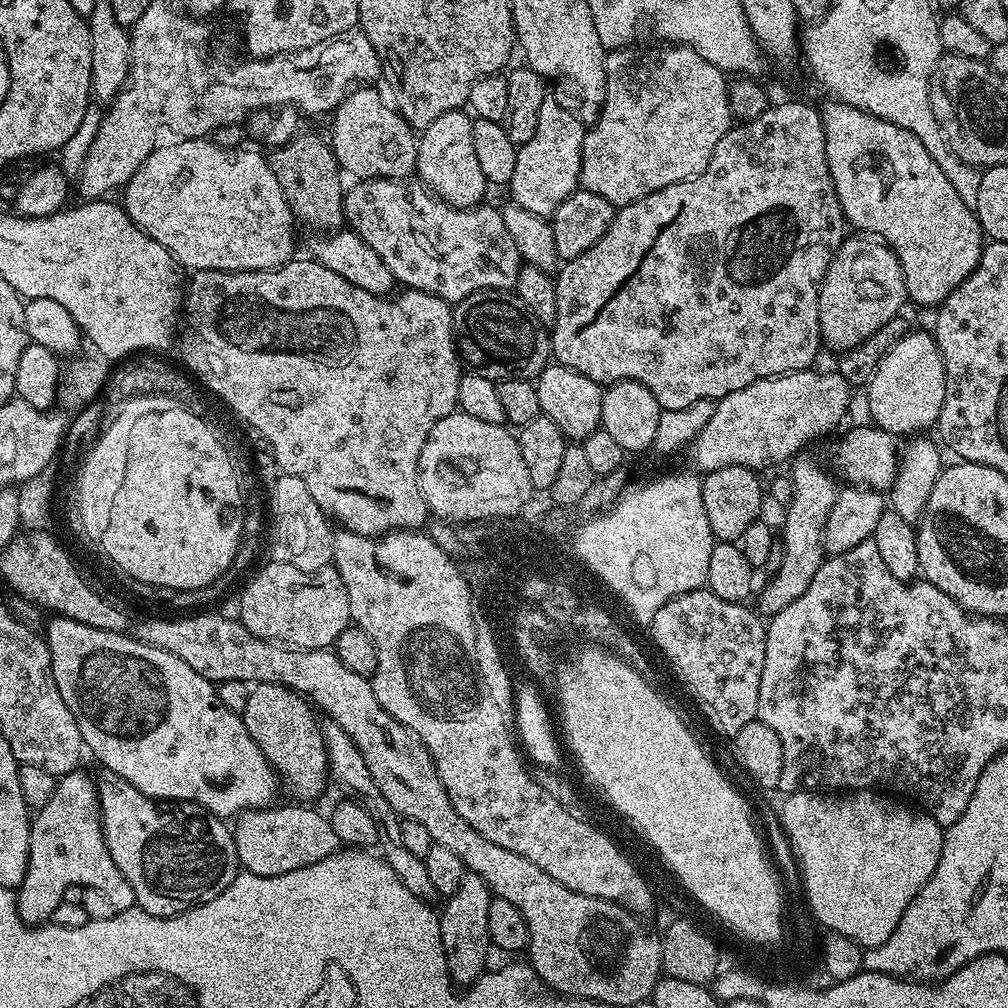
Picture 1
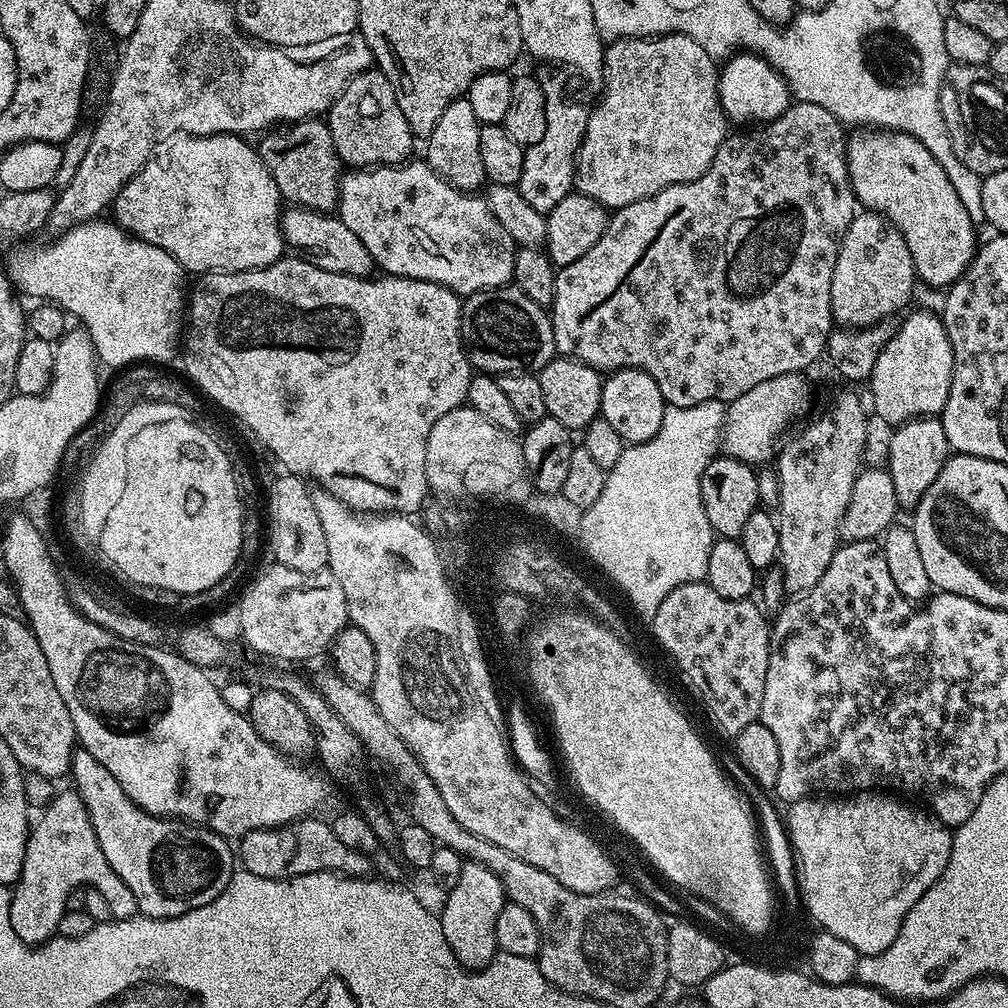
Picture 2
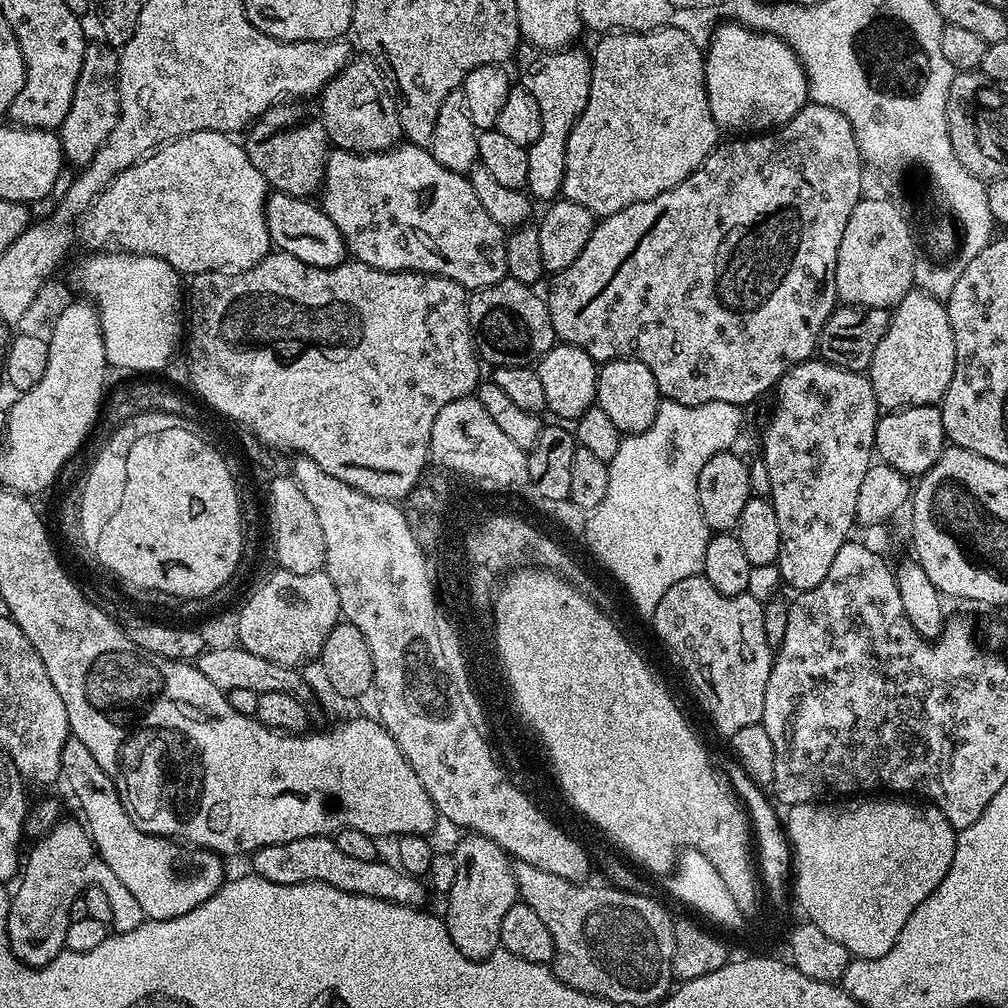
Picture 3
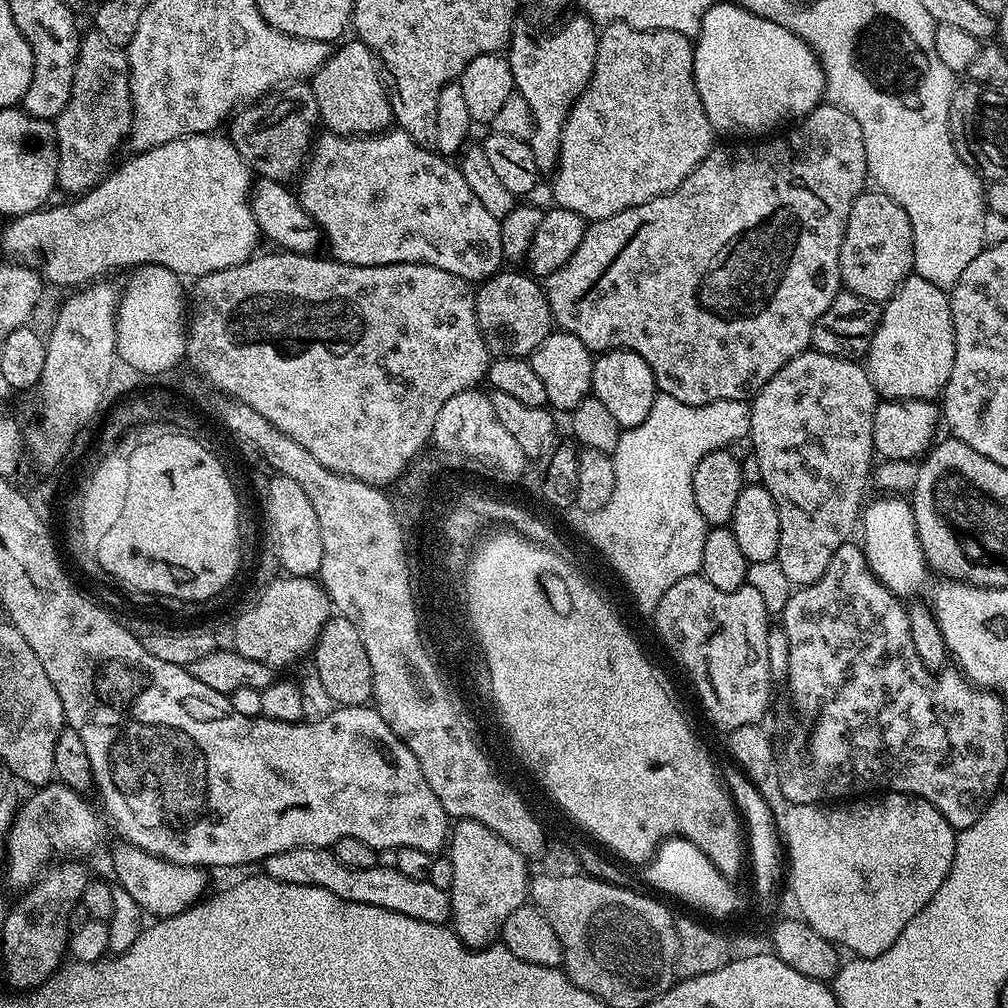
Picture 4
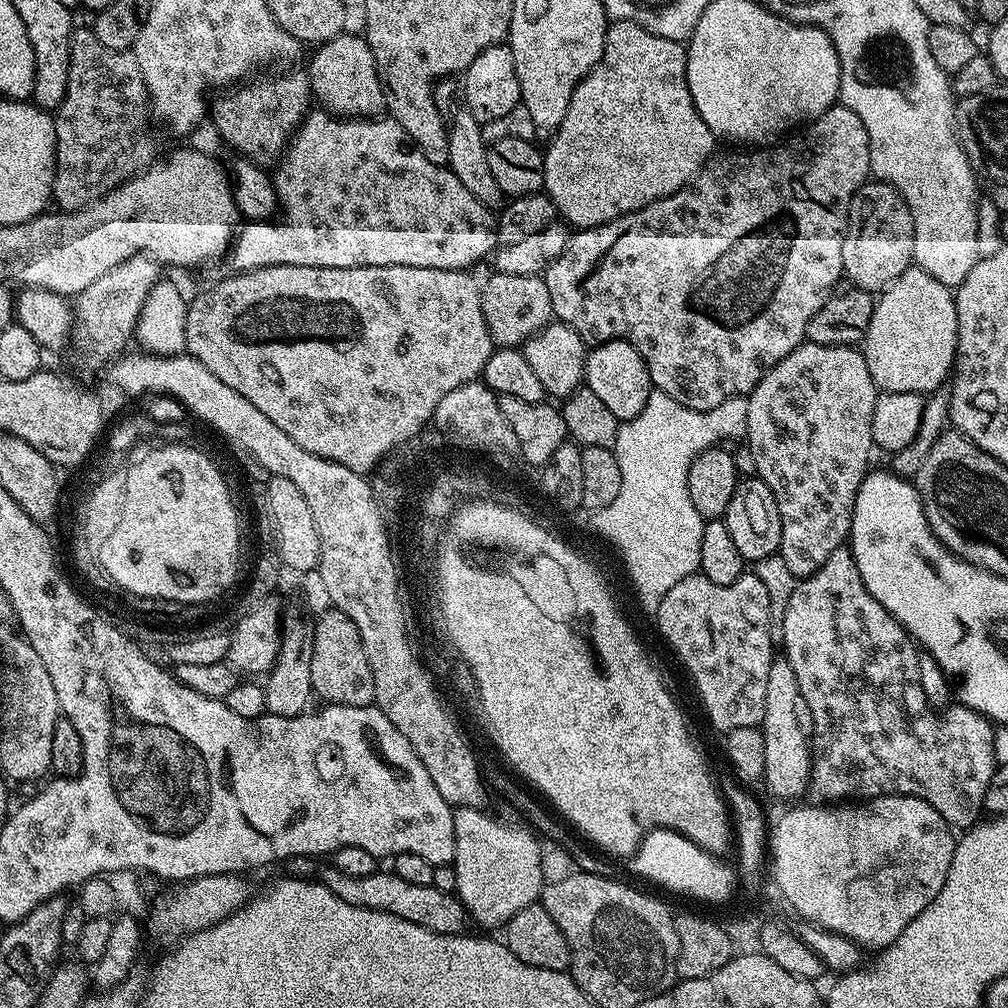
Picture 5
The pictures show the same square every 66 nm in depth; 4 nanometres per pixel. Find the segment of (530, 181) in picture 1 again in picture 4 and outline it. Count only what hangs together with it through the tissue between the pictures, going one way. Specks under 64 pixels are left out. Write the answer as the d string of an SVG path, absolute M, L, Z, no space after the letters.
M576 14L553 32L535 32L532 28L513 27L512 40L506 49L506 59L516 83L515 91L526 98L530 114L534 118L534 130L530 141L534 150L534 162L541 173L555 169L560 158L562 130L576 99L584 93L592 77L596 51L598 50L598 28L583 14Z

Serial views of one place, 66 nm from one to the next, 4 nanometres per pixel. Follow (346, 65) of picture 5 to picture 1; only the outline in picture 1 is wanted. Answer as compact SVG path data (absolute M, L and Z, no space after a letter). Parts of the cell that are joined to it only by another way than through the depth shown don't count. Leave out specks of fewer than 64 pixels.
M357 86L338 105L332 120L330 143L337 160L347 161L348 148L360 148L360 156L376 159L376 168L384 178L408 178L416 172L417 133L404 121L403 116L391 103L388 104L372 89L372 86Z

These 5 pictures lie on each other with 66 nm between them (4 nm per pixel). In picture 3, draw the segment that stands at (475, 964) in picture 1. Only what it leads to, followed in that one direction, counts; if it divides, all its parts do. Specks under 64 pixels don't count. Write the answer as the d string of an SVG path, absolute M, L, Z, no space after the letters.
M475 834L461 836L464 837L451 853L457 870L454 884L446 893L448 913L443 913L442 919L462 955L471 960L485 960L500 948L502 918L506 918L510 906L518 903L513 861L490 838Z

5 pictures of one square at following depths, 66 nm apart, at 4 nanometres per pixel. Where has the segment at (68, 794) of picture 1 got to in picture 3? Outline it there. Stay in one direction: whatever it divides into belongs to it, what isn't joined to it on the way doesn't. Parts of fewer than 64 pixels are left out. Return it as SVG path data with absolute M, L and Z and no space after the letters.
M61 819L33 843L36 845L29 852L27 849L26 859L18 876L20 885L16 892L14 888L8 901L8 944L12 953L29 968L46 966L60 952L65 951L70 902L81 896L84 889L92 884L97 884L106 898L110 898L110 928L113 933L134 930L146 919L134 894L130 894L130 890L122 886L119 878L114 878L114 870L106 866L106 862L96 851L87 827L79 819L76 820Z

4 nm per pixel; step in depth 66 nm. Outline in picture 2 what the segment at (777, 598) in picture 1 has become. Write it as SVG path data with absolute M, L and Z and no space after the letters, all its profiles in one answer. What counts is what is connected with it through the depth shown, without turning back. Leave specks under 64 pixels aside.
M840 392L821 416L813 415L804 422L809 424L801 423L779 445L774 457L776 480L780 483L778 563L790 594L803 594L818 586L818 578L826 574L826 566L830 566L830 558L834 558L841 543L842 518L846 506L850 506L854 482L862 471L860 459L868 444L867 415L865 401L860 401L858 393Z

